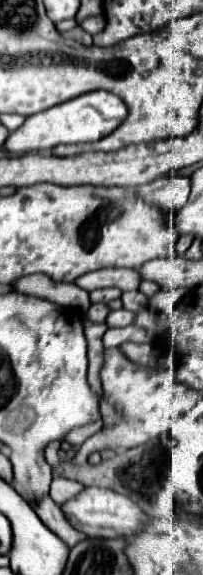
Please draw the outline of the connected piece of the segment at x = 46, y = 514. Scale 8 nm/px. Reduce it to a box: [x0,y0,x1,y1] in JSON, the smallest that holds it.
[36,497,86,547]

